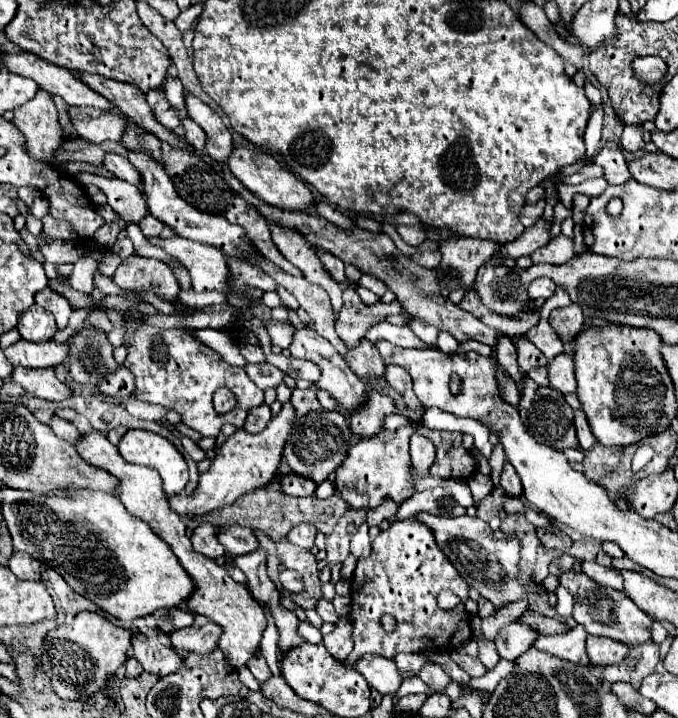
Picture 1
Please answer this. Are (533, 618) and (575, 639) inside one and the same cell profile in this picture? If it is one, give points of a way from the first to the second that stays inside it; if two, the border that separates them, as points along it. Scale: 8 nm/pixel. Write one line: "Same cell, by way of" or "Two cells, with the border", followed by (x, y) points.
Two cells, with the border (540, 636), (546, 637), (547, 635), (558, 635), (561, 633), (567, 633), (567, 631), (570, 631), (570, 629)

